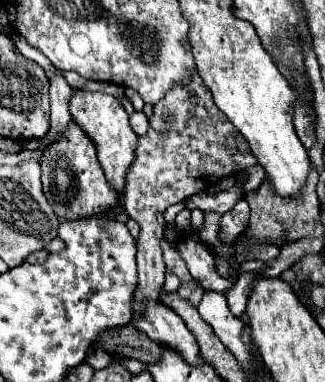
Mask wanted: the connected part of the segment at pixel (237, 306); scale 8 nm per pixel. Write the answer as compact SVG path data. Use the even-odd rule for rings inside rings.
M256 271L240 273L240 277L238 277L238 281L236 281L236 285L234 285L234 289L230 289L228 295L226 295L230 311L232 311L234 315L238 315L238 317L244 315L244 309L246 309L246 297L248 297L248 293L250 293L250 285L252 285L252 281L254 281L256 275L258 275Z

